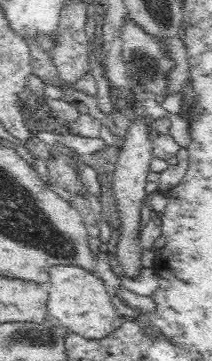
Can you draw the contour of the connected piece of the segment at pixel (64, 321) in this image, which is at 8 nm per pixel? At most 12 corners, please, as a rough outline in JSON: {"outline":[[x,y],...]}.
{"outline":[[49,267],[49,321],[106,338],[120,316],[96,273]]}

